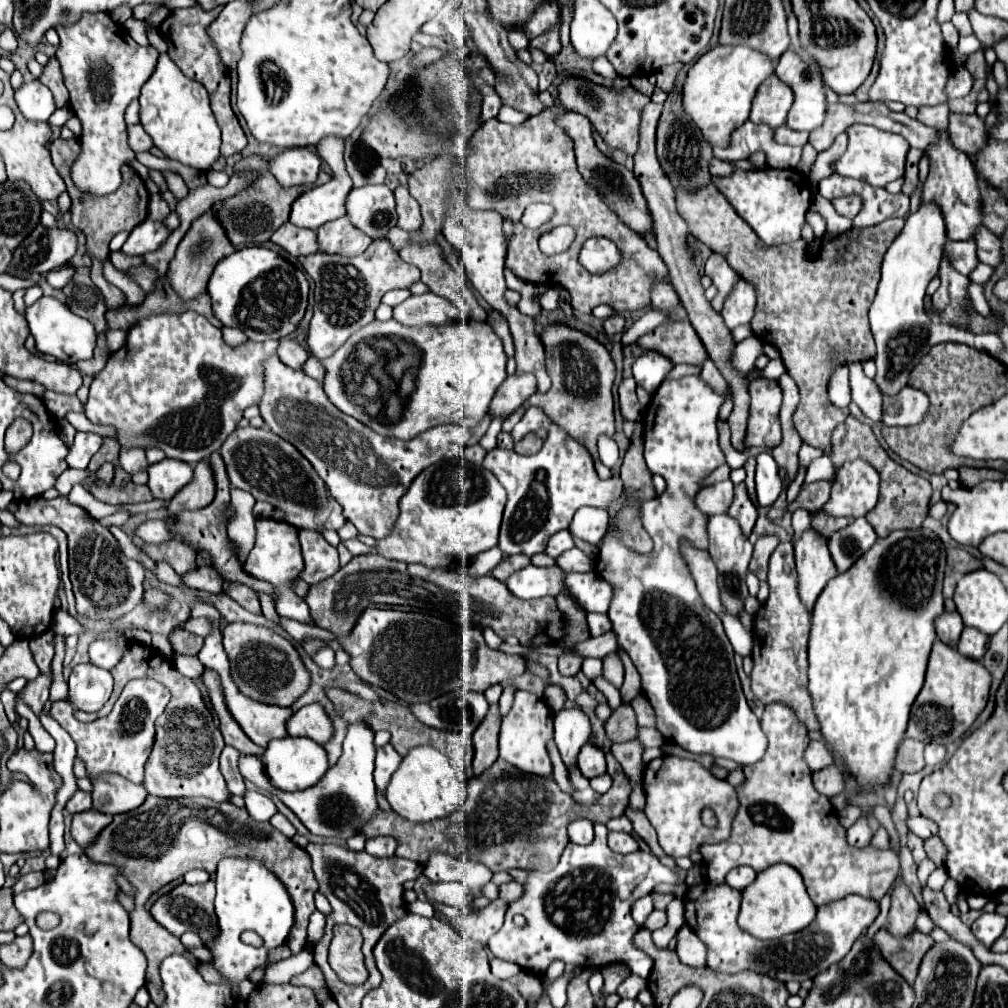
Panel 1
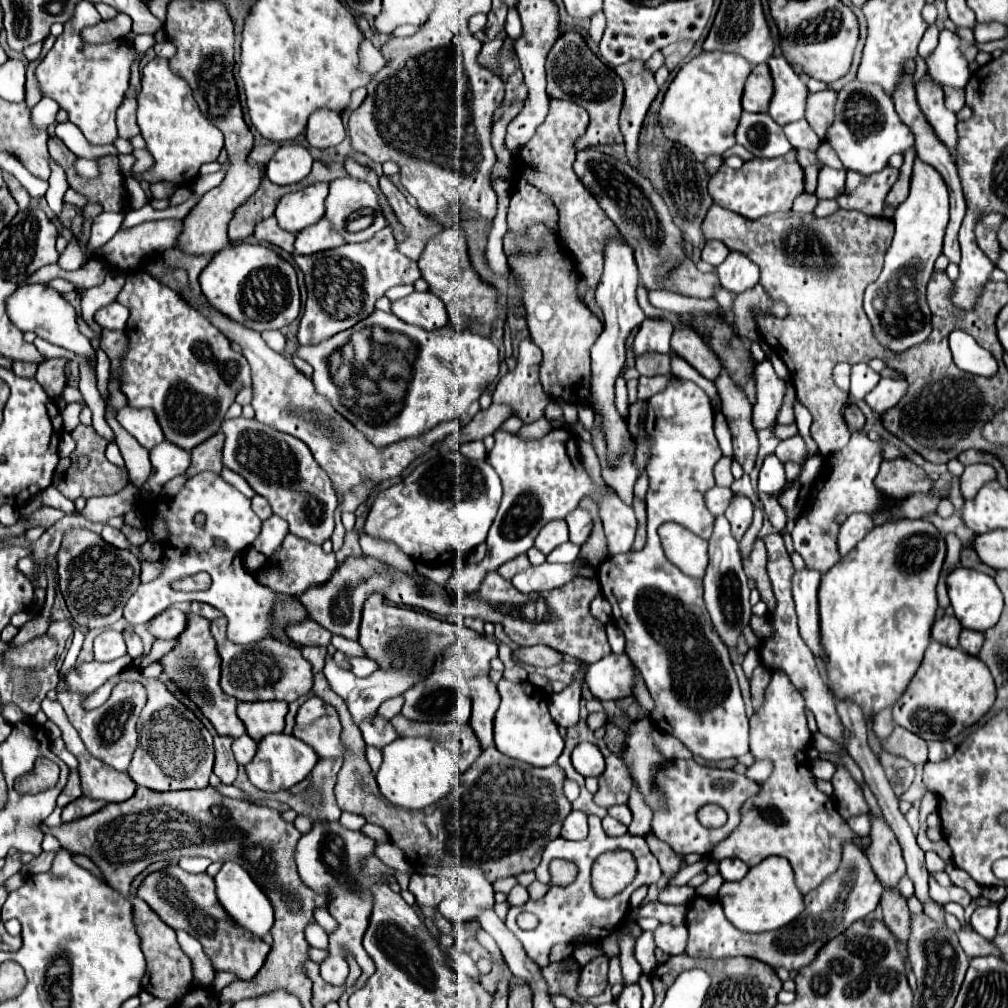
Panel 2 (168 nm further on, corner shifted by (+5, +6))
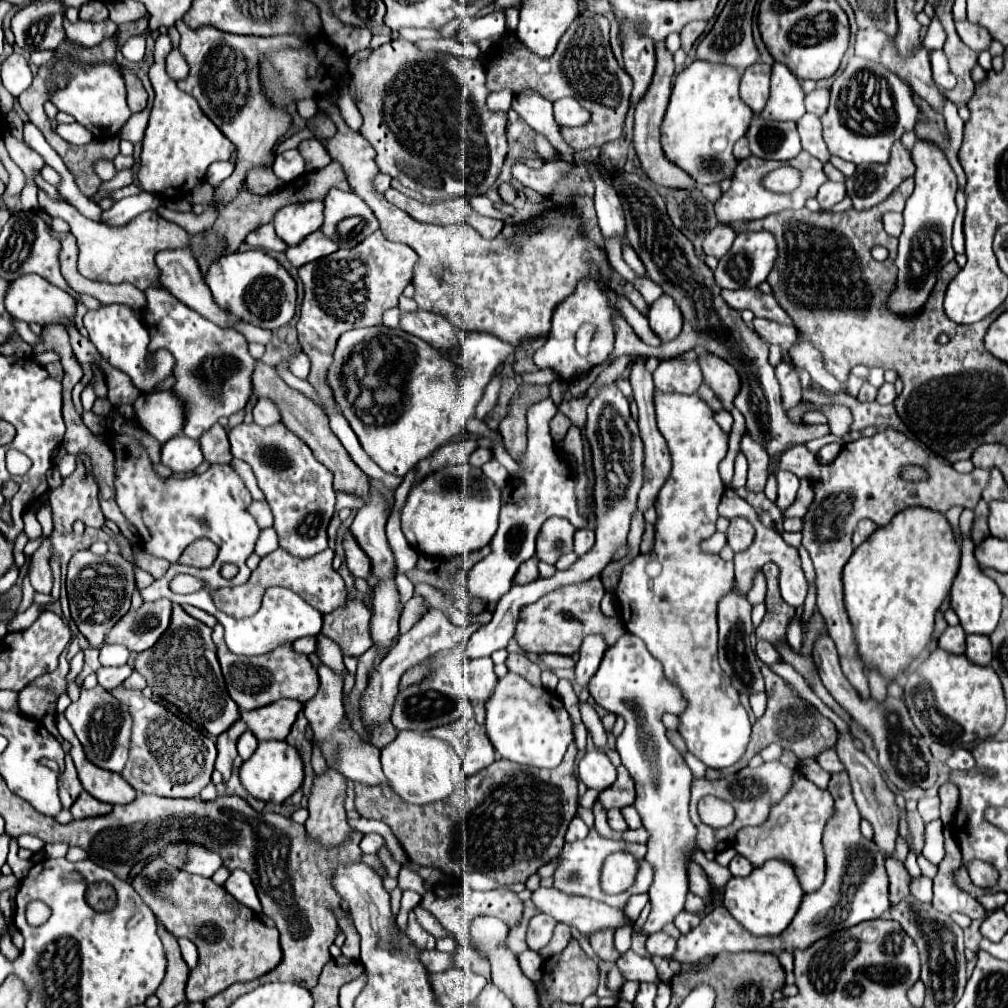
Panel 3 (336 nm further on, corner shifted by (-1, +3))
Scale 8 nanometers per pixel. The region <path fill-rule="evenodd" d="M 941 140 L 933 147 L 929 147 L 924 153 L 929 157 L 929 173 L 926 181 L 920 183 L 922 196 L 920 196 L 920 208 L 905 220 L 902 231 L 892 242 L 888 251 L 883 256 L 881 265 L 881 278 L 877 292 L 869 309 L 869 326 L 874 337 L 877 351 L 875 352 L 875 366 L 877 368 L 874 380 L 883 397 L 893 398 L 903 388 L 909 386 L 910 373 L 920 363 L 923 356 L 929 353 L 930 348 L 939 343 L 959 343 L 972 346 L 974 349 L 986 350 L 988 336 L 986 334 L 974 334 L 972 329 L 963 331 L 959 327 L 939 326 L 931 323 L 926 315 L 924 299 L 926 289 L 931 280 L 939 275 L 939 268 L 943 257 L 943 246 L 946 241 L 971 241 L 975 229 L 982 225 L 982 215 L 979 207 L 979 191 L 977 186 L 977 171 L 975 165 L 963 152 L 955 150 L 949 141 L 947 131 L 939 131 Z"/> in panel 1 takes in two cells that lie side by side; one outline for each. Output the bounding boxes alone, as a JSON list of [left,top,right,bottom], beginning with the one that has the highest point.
[[920,130,982,241],[869,205,988,398]]

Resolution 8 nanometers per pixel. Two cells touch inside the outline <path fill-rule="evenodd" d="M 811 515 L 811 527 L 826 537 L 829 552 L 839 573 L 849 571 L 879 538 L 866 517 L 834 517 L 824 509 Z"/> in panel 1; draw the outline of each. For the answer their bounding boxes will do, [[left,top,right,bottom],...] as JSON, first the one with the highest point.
[[811,509,852,539],[827,517,877,573]]

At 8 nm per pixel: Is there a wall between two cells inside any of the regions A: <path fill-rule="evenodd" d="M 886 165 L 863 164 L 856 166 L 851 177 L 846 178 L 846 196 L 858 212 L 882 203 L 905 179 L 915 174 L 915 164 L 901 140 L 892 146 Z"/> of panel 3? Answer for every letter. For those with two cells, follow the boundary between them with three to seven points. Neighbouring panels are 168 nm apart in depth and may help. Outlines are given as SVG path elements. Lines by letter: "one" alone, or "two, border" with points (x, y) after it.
A: one

